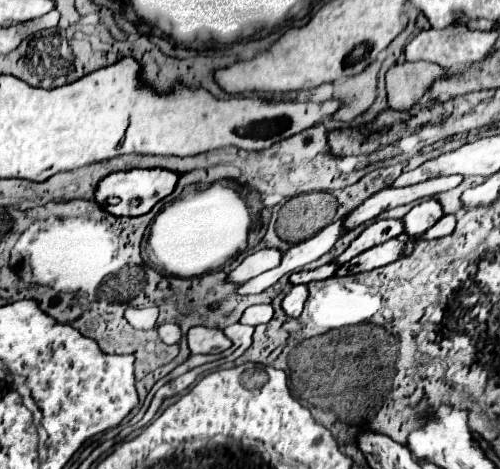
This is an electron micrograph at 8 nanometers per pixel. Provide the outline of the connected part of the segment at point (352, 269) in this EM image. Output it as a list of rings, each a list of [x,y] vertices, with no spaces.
[[[399,234],[397,238],[385,242],[385,244],[379,244],[379,246],[373,246],[371,250],[355,256],[351,262],[343,264],[339,270],[337,270],[337,276],[347,276],[347,274],[357,274],[357,272],[365,272],[365,270],[375,270],[375,268],[381,268],[381,266],[387,266],[399,258],[405,258],[413,252],[413,246],[415,246],[415,238],[407,236],[407,234]]]

